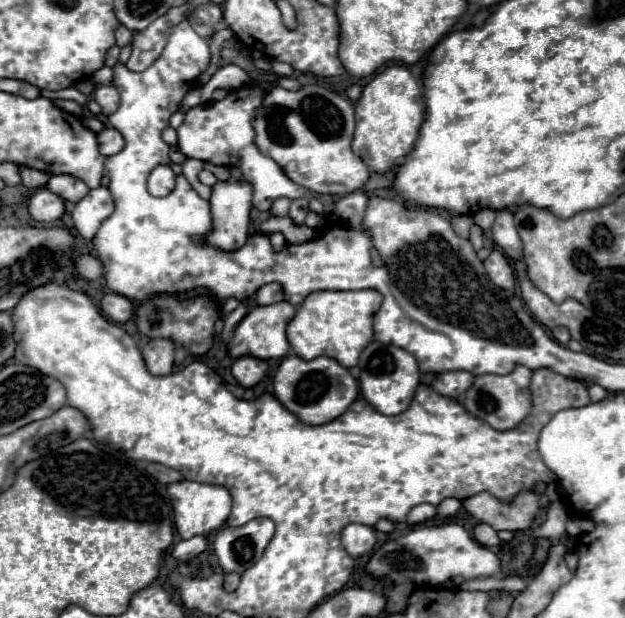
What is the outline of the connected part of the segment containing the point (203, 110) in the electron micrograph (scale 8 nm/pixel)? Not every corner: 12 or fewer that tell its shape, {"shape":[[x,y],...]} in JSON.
{"shape":[[246,85],[186,111],[178,149],[240,167],[252,205],[306,189],[254,147],[254,107],[266,91]]}

